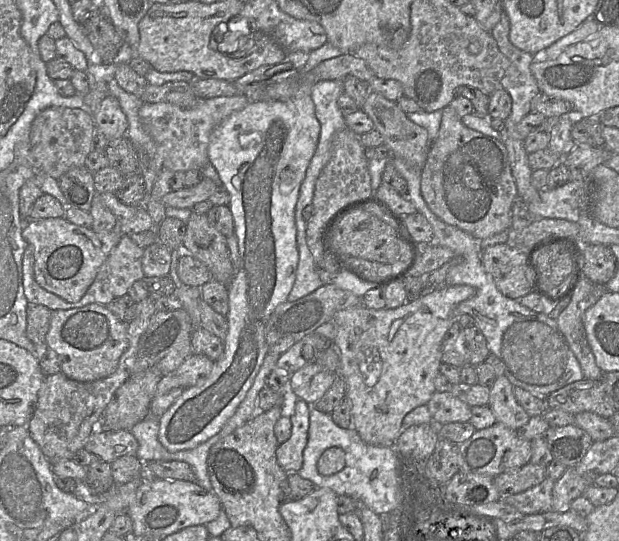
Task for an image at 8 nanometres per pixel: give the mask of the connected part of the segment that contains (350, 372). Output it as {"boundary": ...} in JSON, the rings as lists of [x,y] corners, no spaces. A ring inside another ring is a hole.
{"boundary":[[[443,285],[429,289],[395,309],[370,309],[361,304],[335,313],[332,321],[336,325],[337,334],[333,345],[340,355],[339,374],[346,382],[352,428],[365,443],[393,446],[403,430],[405,415],[428,403],[436,392],[434,380],[440,373],[442,342],[453,321],[457,320],[457,306],[475,295],[476,289],[470,285]]]}

